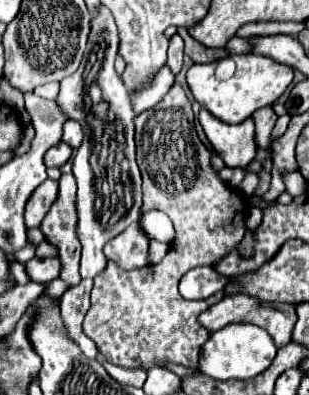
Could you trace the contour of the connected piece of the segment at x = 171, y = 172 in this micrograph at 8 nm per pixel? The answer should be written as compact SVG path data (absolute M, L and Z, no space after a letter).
M173 84L153 108L135 116L135 144L137 164L143 174L141 212L165 212L175 226L175 238L171 250L159 264L141 270L127 272L108 260L107 268L93 280L91 308L85 316L83 330L113 364L153 368L175 362L197 368L201 346L211 336L199 324L197 316L219 302L225 292L189 302L179 294L177 284L187 270L221 262L243 240L247 230L245 210L249 210L249 204L237 188L225 184L219 172L213 170L211 152L197 136L191 102L179 84Z

